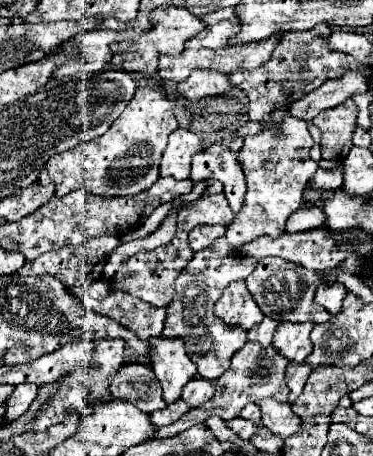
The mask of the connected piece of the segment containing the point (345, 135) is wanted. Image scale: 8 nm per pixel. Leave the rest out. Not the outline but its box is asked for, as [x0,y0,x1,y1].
[313,100,357,160]

